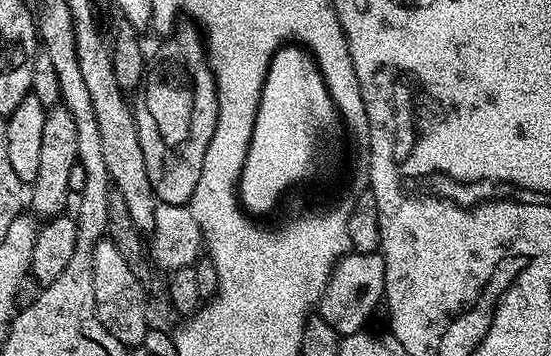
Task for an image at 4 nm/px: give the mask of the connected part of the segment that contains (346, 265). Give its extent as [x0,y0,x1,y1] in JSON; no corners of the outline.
[320,251,386,336]

